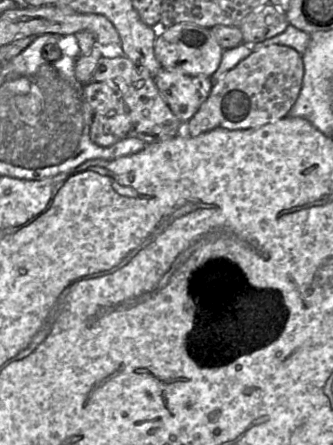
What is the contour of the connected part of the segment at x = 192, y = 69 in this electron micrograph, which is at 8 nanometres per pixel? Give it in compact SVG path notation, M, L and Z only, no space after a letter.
M179 23L165 27L163 31L154 42L154 54L163 69L190 76L209 77L217 70L224 50L209 28L191 23Z

